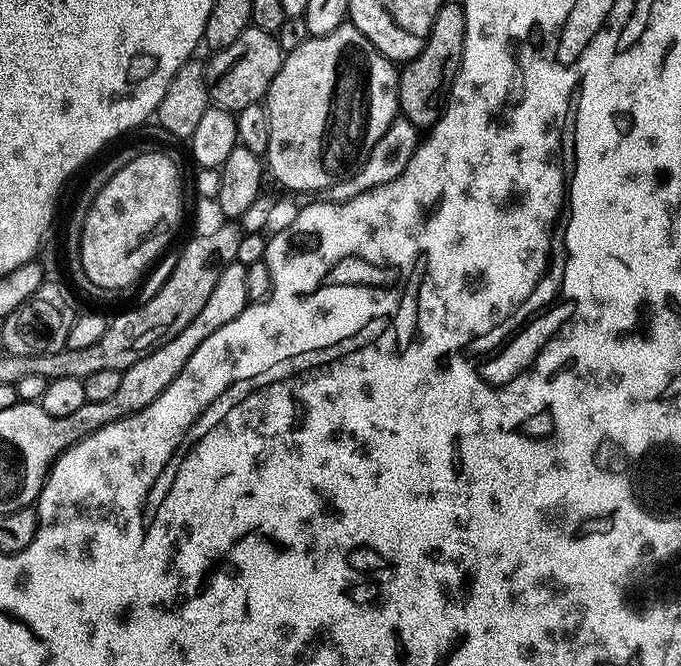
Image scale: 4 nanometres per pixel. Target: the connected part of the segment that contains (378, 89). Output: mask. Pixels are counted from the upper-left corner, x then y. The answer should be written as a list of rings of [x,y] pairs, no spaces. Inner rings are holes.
[[[345,22],[338,26],[338,30],[334,30],[330,34],[307,38],[296,49],[289,51],[284,56],[286,57],[284,61],[282,61],[283,59],[279,61],[274,78],[268,87],[268,95],[266,97],[268,121],[270,122],[266,168],[273,181],[280,182],[280,179],[284,176],[284,184],[286,187],[292,188],[291,190],[319,190],[329,188],[330,185],[337,184],[339,180],[347,180],[364,163],[364,159],[368,156],[368,150],[374,146],[374,142],[378,142],[378,138],[382,138],[382,134],[386,134],[386,126],[390,126],[390,122],[395,120],[398,115],[398,105],[396,102],[398,68],[397,65],[392,65],[372,43],[373,41],[369,37],[356,29],[355,24]]]

